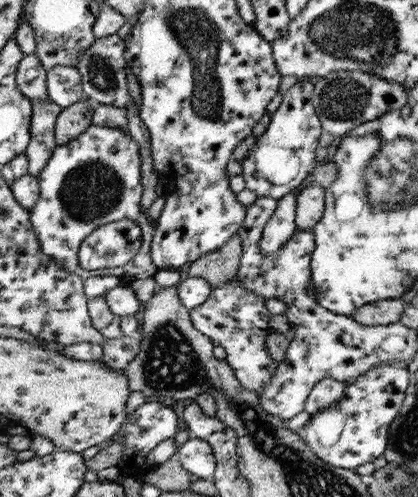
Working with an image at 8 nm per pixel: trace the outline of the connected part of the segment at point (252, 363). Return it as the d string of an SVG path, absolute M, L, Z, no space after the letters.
M237 275L213 288L205 303L190 309L190 319L194 327L209 336L215 347L225 349L225 361L234 369L235 376L241 381L243 388L256 394L272 382L278 370L279 362L269 356L265 346L267 335L271 332L272 315L266 298L244 287Z

